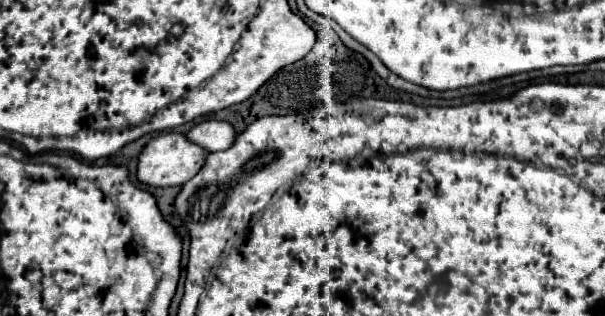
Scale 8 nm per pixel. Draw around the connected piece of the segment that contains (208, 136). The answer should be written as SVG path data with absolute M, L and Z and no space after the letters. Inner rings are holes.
M207 119L207 121L201 121L201 123L193 125L191 131L185 133L185 137L191 143L203 147L205 151L225 151L233 145L235 131L225 121Z

